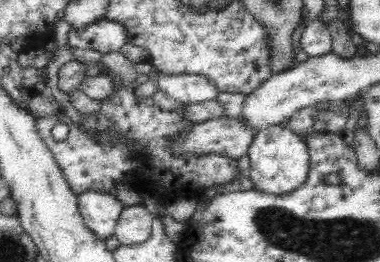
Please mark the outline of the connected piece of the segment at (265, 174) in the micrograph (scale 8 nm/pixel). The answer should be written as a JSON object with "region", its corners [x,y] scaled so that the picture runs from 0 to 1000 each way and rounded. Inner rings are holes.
{"region":[[[753,477],[705,481],[668,508],[663,546],[653,561],[658,641],[655,676],[679,729],[716,744],[737,744],[774,729],[805,691],[811,660],[811,565],[800,523],[776,511]]]}

